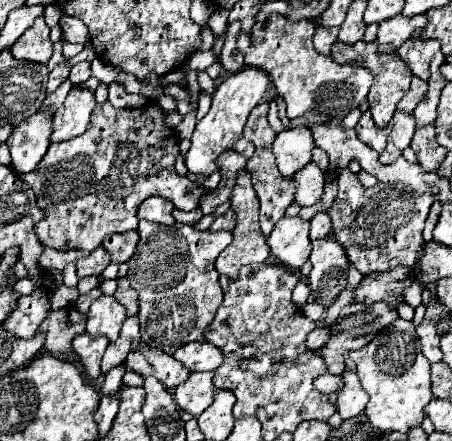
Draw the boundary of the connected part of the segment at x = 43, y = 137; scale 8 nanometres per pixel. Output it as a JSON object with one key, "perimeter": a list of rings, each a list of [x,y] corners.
{"perimeter":[[[33,114],[31,118],[23,120],[17,128],[13,128],[7,146],[13,158],[11,166],[17,174],[33,172],[45,156],[49,148],[51,116],[53,114]]]}

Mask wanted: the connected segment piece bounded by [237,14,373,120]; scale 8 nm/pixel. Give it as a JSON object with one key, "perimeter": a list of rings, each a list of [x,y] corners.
{"perimeter":[[[273,14],[267,22],[257,22],[249,34],[241,34],[237,38],[237,50],[245,56],[245,64],[259,64],[269,72],[277,94],[287,104],[289,118],[315,112],[331,120],[343,120],[367,98],[373,74],[355,64],[339,66],[329,56],[319,54],[311,44],[313,32],[315,24],[311,20],[289,22],[287,18]]]}

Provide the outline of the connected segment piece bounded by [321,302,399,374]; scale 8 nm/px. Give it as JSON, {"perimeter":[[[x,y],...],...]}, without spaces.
{"perimeter":[[[375,302],[371,306],[367,304],[349,304],[341,310],[341,316],[329,326],[331,336],[327,340],[327,344],[321,348],[321,356],[327,364],[327,370],[331,374],[343,374],[345,372],[345,364],[343,364],[343,354],[351,352],[351,350],[361,350],[363,346],[367,346],[385,326],[389,326],[397,316],[397,312],[389,310],[385,306],[385,302]]]}

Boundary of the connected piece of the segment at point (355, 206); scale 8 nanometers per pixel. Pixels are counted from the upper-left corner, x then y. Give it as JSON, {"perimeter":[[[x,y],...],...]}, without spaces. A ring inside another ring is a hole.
{"perimeter":[[[349,168],[339,172],[337,184],[339,192],[327,214],[333,224],[331,234],[345,248],[349,262],[361,274],[387,274],[395,260],[405,268],[415,268],[423,256],[425,242],[421,238],[421,228],[425,226],[433,196],[417,196],[417,192],[401,184],[379,184],[379,188],[365,188]]]}

